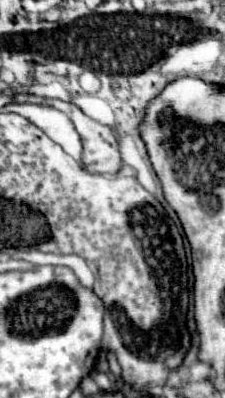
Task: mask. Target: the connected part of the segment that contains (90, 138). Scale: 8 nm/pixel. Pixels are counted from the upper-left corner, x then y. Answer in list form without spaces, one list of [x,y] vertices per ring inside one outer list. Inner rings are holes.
[[[17,95],[17,101],[19,103],[41,103],[41,105],[57,107],[59,111],[67,111],[67,115],[71,117],[71,121],[83,141],[83,163],[85,163],[87,171],[117,173],[121,169],[119,145],[117,145],[117,139],[115,139],[115,133],[111,127],[91,119],[73,103],[45,99],[45,97],[37,97],[37,95]]]

